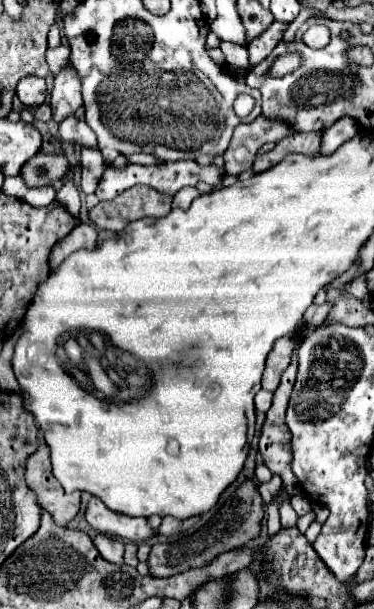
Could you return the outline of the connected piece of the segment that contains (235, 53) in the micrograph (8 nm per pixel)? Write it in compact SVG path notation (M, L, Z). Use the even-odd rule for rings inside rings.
M221 41L221 51L227 59L227 63L235 69L235 67L243 67L243 69L249 69L249 61L247 61L247 49L241 47L241 45L231 45L227 41Z

